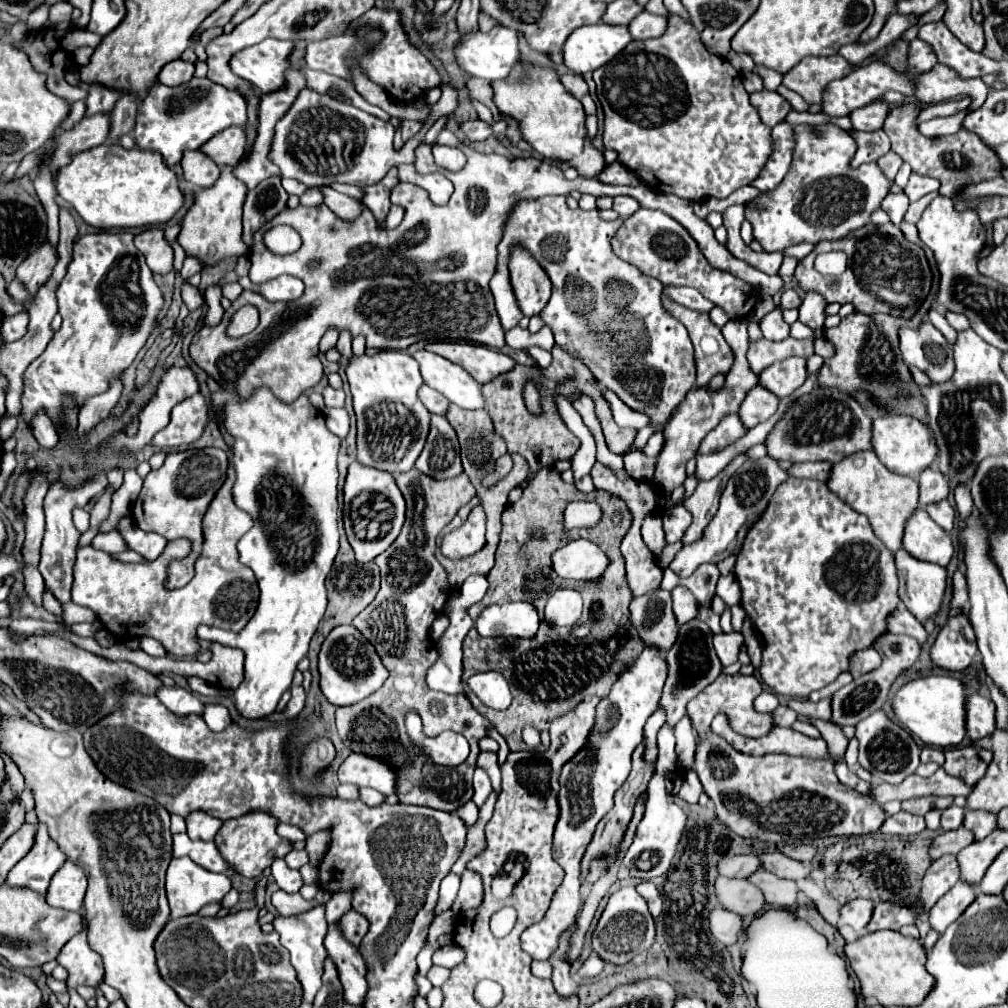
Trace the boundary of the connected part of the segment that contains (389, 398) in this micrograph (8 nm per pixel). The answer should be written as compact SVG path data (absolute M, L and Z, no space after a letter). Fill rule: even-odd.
M383 350L371 358L353 356L347 366L347 378L351 384L359 430L357 460L363 466L371 466L385 472L411 470L425 446L431 416L417 396L419 388L423 386L417 360L405 352L395 350Z

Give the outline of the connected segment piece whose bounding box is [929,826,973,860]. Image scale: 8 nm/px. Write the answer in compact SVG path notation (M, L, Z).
M961 826L959 830L951 830L951 832L939 834L939 836L933 840L929 854L931 854L933 860L937 860L937 858L941 858L941 856L945 856L945 854L957 854L959 850L963 850L963 848L969 846L971 842L973 842L971 830L967 830L967 828Z

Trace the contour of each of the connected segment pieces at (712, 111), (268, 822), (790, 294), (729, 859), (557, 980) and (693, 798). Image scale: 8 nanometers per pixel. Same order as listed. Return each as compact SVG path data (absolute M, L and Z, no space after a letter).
M671 16L669 18L667 32L661 38L643 40L643 42L633 40L623 52L617 54L617 58L607 62L607 66L601 66L599 70L595 70L593 72L593 80L597 84L597 98L599 98L599 102L603 106L603 112L605 112L605 120L603 120L603 146L607 150L615 150L617 152L617 160L623 166L627 166L631 172L639 174L641 182L645 182L653 190L675 194L675 196L691 200L691 202L697 202L701 198L727 198L737 188L749 186L751 182L755 182L755 178L759 176L759 172L765 166L767 158L773 154L771 128L761 122L757 110L749 104L749 92L743 88L741 74L729 64L729 60L711 54L703 46L703 42L699 38L699 32L691 24L683 22L679 16Z
M249 812L247 816L233 818L223 822L221 830L215 836L215 844L219 852L223 852L223 858L227 864L245 878L259 878L267 866L275 860L275 856L285 856L291 850L291 842L277 836L275 832L277 820L273 816L267 816L265 812Z
M783 290L779 308L785 310L785 308L799 308L799 306L801 306L801 298L797 296L797 292L793 292L793 290Z
M755 854L725 856L719 862L719 874L727 878L749 878L755 870L761 870L761 862Z
M575 926L573 928L569 928L565 934L563 934L563 938L561 938L561 942L559 942L559 948L555 950L555 954L549 958L549 962L553 964L553 986L555 986L555 990L563 996L563 998L569 998L571 994L575 994L577 992L577 982L569 976L569 964L565 962L565 952L567 952L567 948L569 948L569 936L571 936L571 932L575 930Z
M687 772L685 778L683 778L683 786L681 786L677 796L681 800L685 800L687 804L695 804L699 800L701 792L703 792L703 788L701 788L701 782L699 782L697 774L695 772Z

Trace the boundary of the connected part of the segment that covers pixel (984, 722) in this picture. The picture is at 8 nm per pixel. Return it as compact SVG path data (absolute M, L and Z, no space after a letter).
M971 694L967 698L967 736L971 740L993 734L997 726L995 704L987 694Z

